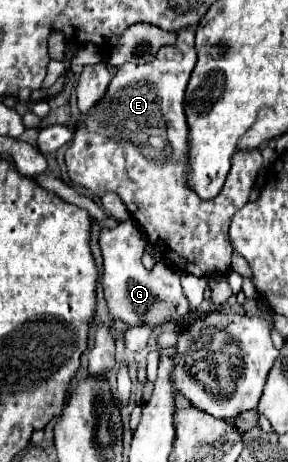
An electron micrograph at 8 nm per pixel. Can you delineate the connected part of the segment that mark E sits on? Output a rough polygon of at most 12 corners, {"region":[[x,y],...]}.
{"region":[[194,30],[116,68],[68,176],[114,192],[170,264],[226,274],[260,150],[186,186]]}

